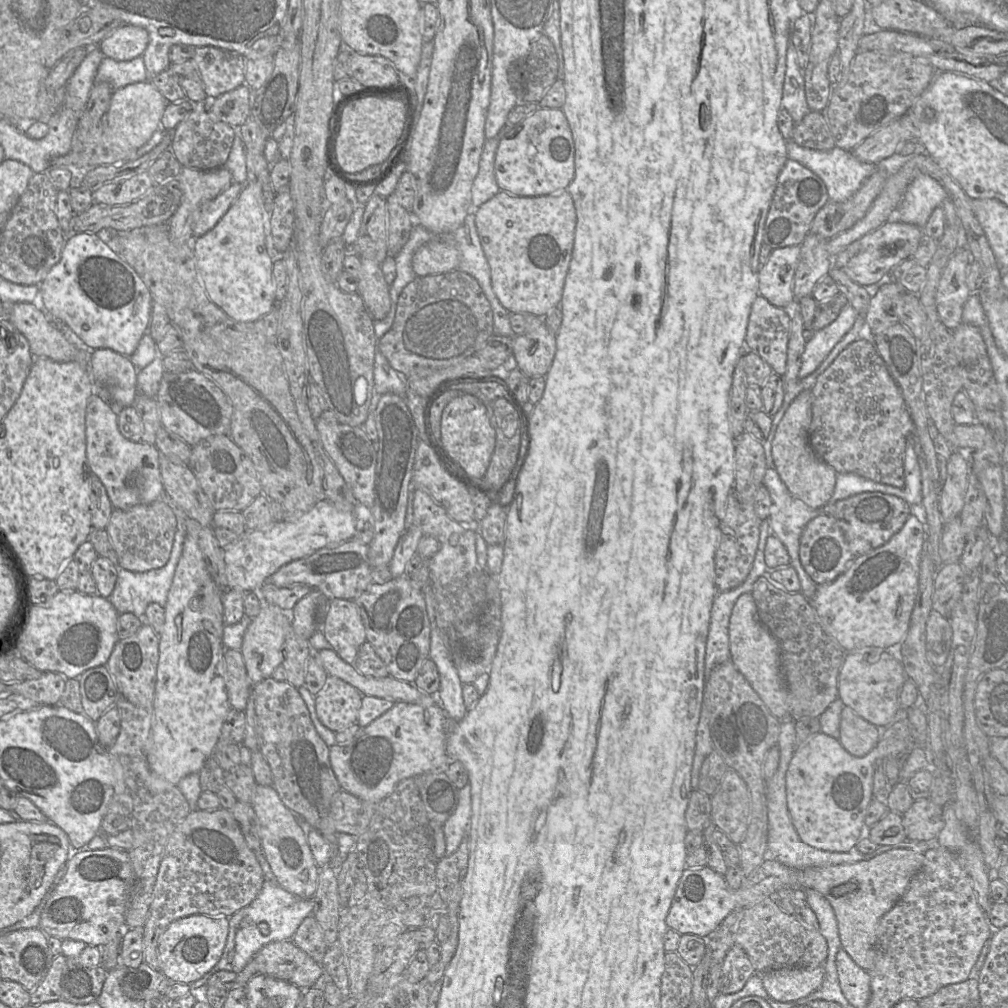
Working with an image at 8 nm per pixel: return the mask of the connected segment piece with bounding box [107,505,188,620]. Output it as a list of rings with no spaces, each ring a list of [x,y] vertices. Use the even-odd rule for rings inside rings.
[[[172,505],[172,509],[177,518],[177,530],[168,562],[161,568],[146,572],[132,572],[124,568],[119,568],[114,590],[107,598],[113,604],[119,615],[123,613],[133,613],[139,619],[144,620],[146,608],[150,603],[158,603],[165,607],[175,570],[182,554],[183,543],[187,535],[186,518],[188,516],[174,505]]]

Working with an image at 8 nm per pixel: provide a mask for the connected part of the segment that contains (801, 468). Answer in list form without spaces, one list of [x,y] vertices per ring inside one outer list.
[[[811,390],[800,392],[790,403],[777,425],[772,440],[773,465],[789,492],[810,508],[819,508],[831,498],[837,473],[819,459],[808,440],[811,422]]]

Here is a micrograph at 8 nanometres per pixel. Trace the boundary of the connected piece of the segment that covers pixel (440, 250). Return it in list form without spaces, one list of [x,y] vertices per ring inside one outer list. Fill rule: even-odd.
[[[429,241],[414,253],[412,267],[417,277],[425,277],[458,270],[459,262],[460,252],[455,246]]]

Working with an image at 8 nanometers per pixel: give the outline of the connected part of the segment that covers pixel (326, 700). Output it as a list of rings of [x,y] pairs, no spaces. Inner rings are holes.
[[[328,675],[324,686],[315,695],[317,717],[331,731],[343,731],[357,723],[362,697],[354,686]]]

